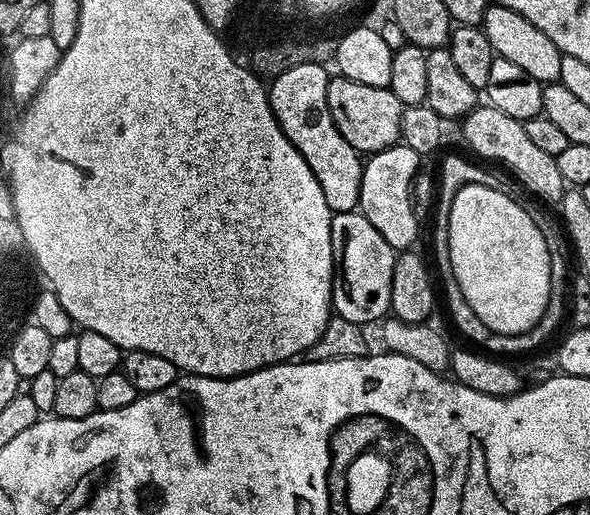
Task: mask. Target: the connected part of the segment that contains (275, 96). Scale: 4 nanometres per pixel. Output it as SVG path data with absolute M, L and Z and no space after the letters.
M303 63L283 71L271 81L267 92L269 106L287 139L303 155L307 167L315 175L319 187L323 187L323 199L327 199L327 207L335 213L352 213L361 204L361 171L363 168L362 154L358 153L343 135L339 135L339 127L335 127L335 119L331 119L331 110L327 107L327 87L329 86L330 70L324 64Z

